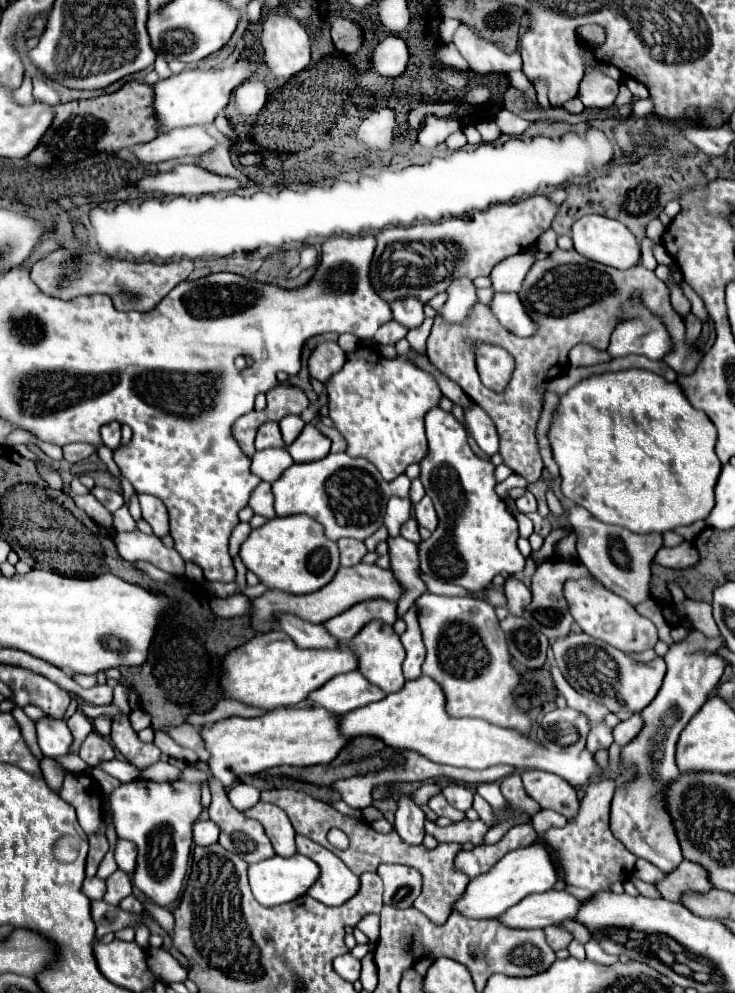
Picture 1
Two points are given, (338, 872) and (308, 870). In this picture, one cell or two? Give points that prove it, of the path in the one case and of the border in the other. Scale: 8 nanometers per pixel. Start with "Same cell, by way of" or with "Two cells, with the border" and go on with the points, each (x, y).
Two cells, with the border (297, 852), (315, 861), (320, 868), (319, 881), (310, 887), (307, 894)

